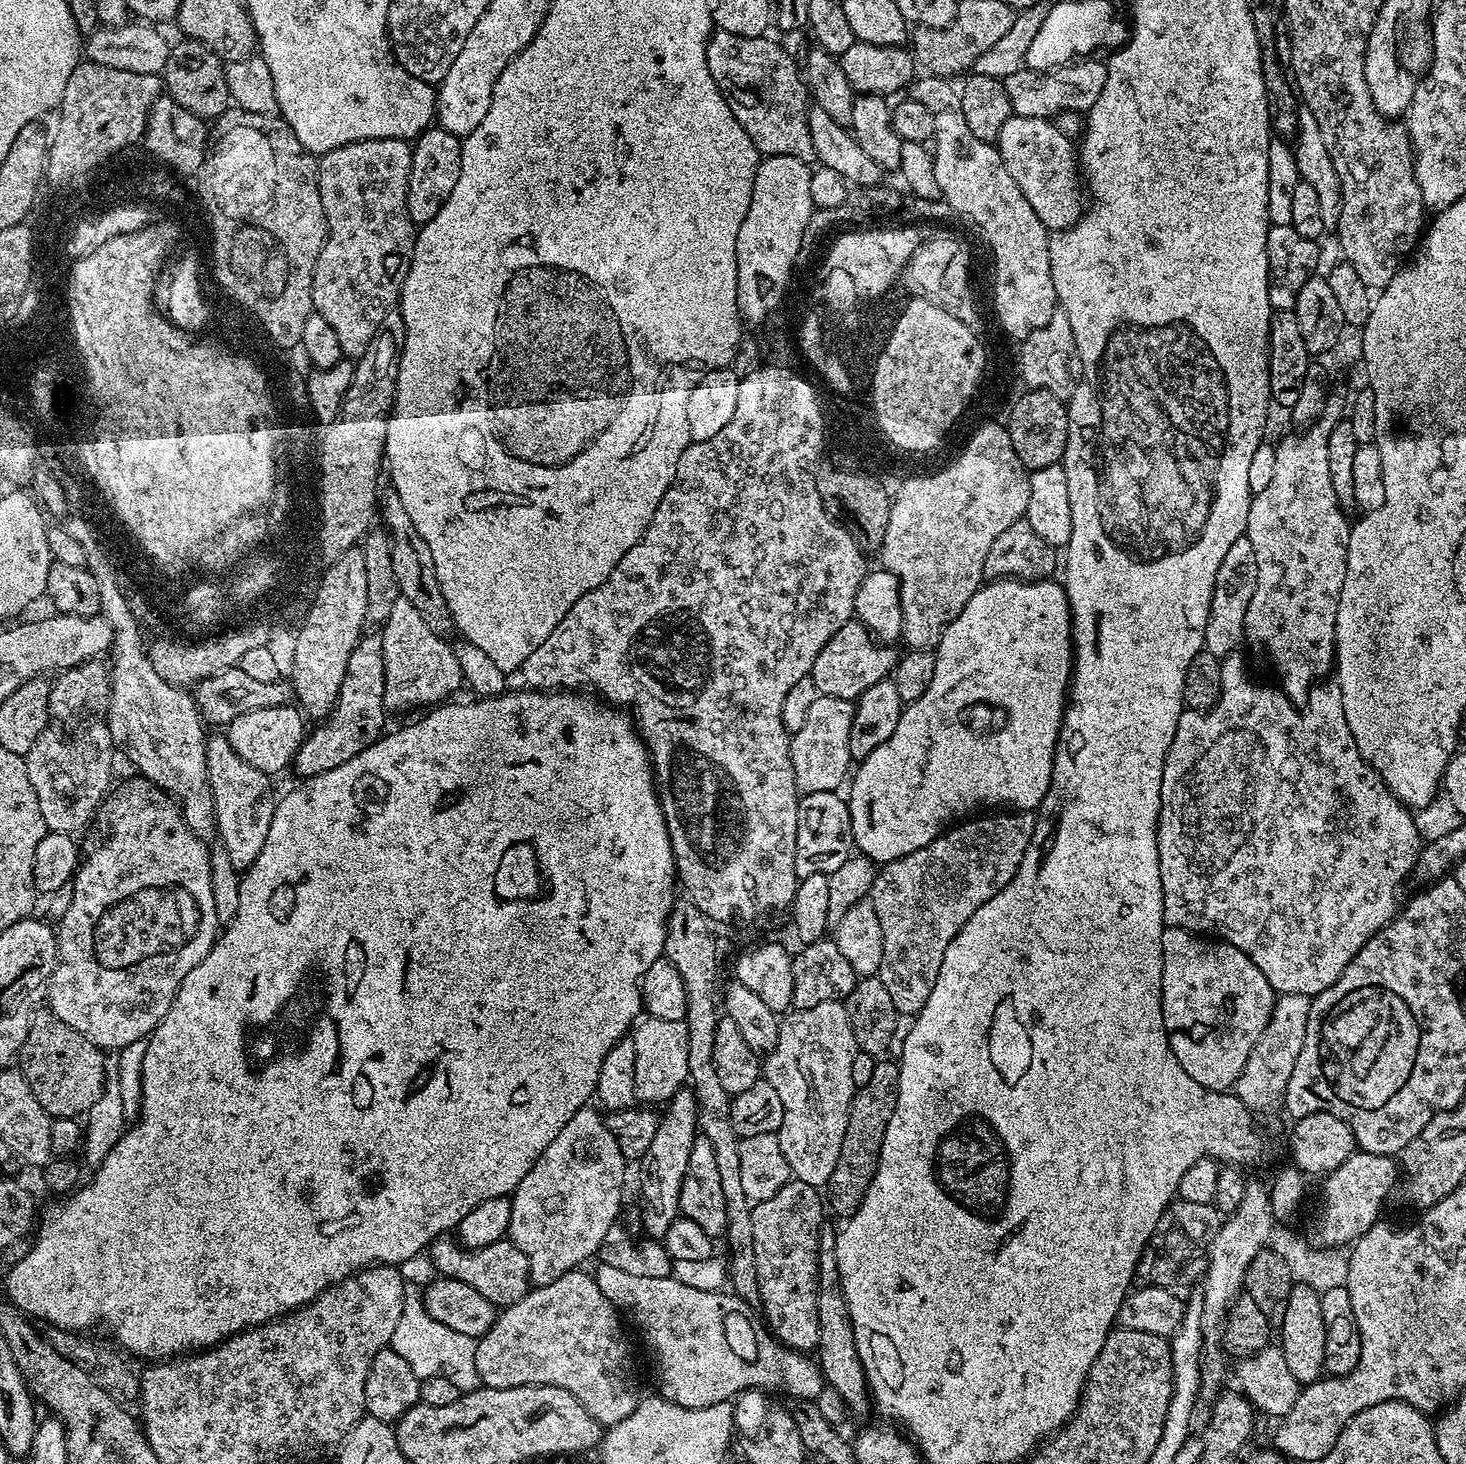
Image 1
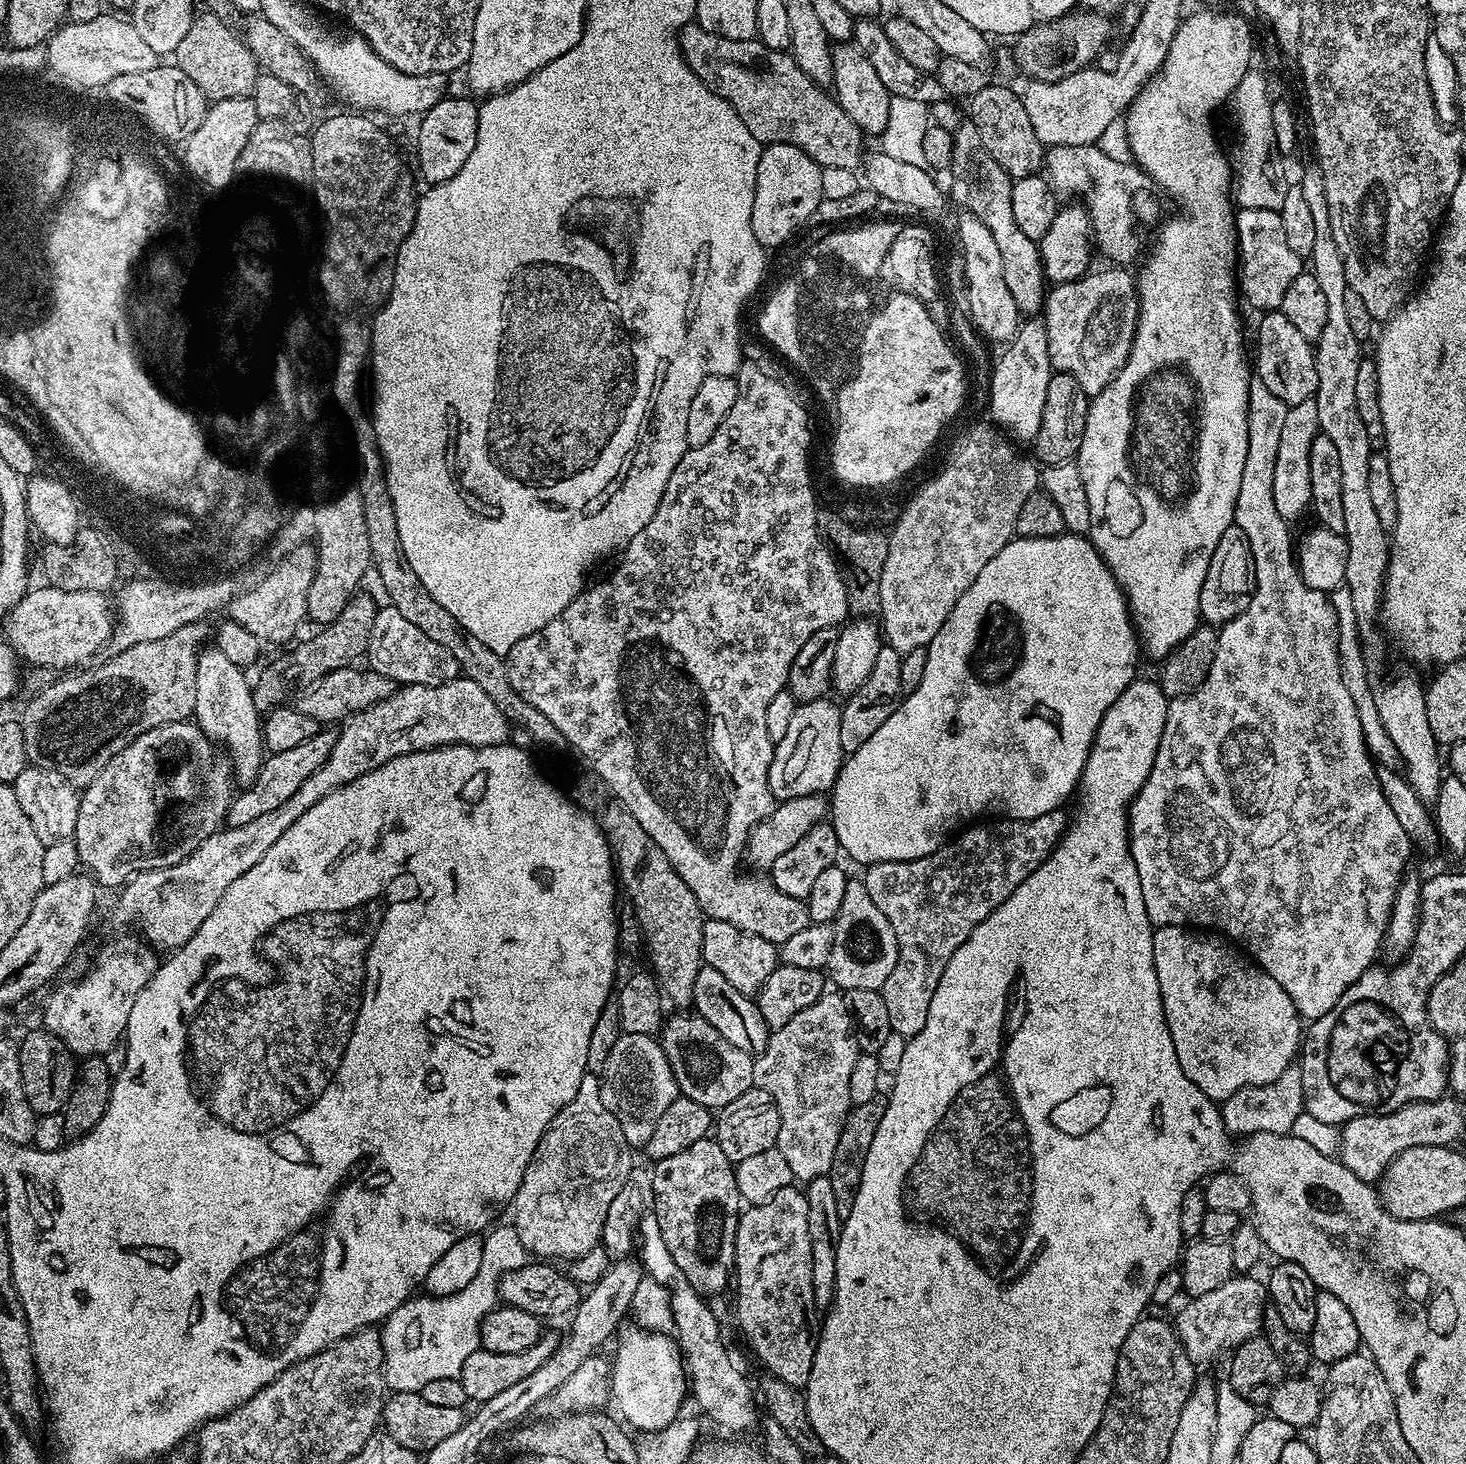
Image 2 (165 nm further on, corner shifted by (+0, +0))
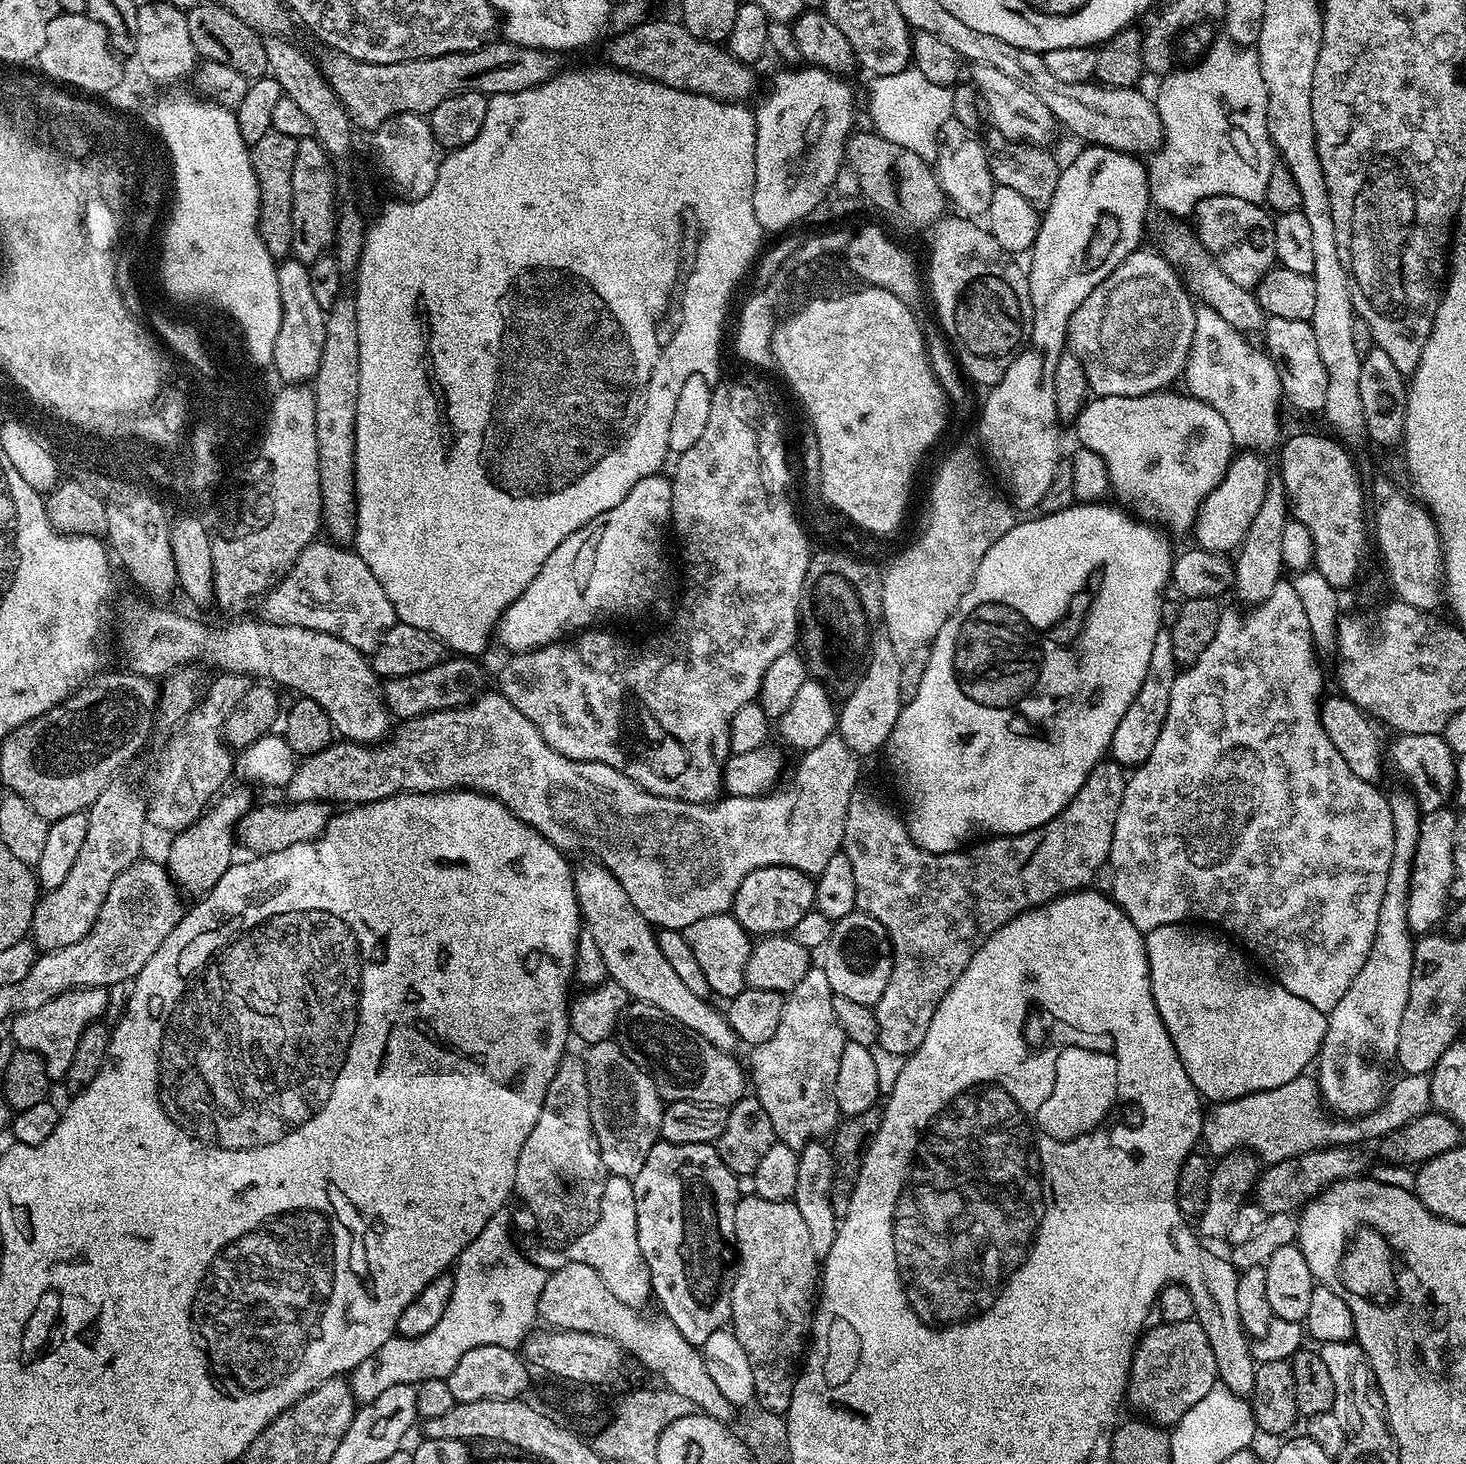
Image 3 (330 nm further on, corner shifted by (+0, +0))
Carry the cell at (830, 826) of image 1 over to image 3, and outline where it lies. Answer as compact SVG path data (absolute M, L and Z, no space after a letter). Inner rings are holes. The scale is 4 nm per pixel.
M766 866L755 868L738 881L738 894L730 912L753 937L791 933L804 916L813 911L816 903L816 885L813 877L800 868Z

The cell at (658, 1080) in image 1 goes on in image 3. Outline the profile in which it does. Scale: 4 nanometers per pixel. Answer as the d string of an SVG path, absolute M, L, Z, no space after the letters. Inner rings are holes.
M615 1039L593 1044L587 1051L583 1062L588 1083L588 1109L604 1171L608 1176L634 1178L646 1163L646 1154L650 1154L660 1140L665 1105L647 1072L623 1052Z

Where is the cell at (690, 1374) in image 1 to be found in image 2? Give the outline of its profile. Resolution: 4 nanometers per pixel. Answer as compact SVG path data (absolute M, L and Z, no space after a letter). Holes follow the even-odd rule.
M635 1322L620 1324L618 1335L615 1337L616 1357L610 1360L610 1396L616 1400L616 1408L624 1415L623 1423L629 1429L637 1428L637 1433L657 1432L670 1422L674 1422L682 1412L684 1394L689 1391L689 1381L686 1379L684 1357L680 1345L671 1335L648 1331Z

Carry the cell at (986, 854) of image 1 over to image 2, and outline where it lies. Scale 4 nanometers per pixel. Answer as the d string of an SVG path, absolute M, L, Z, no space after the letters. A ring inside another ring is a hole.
M1057 810L1050 814L1042 814L1042 818L1034 818L1033 820L1009 820L1007 818L993 820L996 820L993 824L980 824L977 828L965 827L959 835L949 839L937 852L929 856L903 860L902 862L878 862L867 865L863 869L862 879L866 890L870 893L870 898L878 905L878 910L882 910L882 914L886 914L890 926L894 926L894 938L898 938L898 962L894 962L894 970L890 973L890 978L886 978L882 989L886 1011L890 1014L890 1026L897 1037L917 1036L922 1030L922 1026L926 1026L926 1014L930 1014L930 998L934 998L934 990L938 990L938 982L946 970L946 962L950 962L950 954L954 954L954 950L958 950L958 946L962 946L962 942L966 942L966 938L970 938L974 929L994 910L998 910L998 906L1002 906L1002 902L1006 902L1006 898L1010 898L1010 894L1014 894L1014 890L1018 890L1018 886L1022 886L1022 882L1026 882L1026 878L1030 878L1030 874L1034 874L1034 870L1038 870L1038 866L1042 866L1046 862L1046 858L1056 848L1060 837L1064 835L1070 823L1070 816L1067 811Z

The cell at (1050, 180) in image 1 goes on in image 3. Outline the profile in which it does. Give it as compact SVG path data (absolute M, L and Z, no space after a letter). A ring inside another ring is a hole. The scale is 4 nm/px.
M1170 222L1164 228L1164 233L1160 236L1159 247L1162 249L1162 255L1168 259L1169 264L1175 266L1182 273L1183 283L1186 285L1189 293L1201 305L1208 305L1222 314L1226 321L1237 328L1243 334L1263 333L1266 313L1260 307L1256 300L1255 291L1238 286L1222 274L1222 270L1212 261L1211 254L1202 246L1202 242L1194 234L1191 227L1188 228L1184 222Z

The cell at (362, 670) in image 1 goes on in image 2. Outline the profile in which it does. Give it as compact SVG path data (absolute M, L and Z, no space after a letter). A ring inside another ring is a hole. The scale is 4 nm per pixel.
M317 730L313 736L306 738L306 742L301 742L299 746L293 746L290 750L273 752L263 761L261 768L258 770L257 777L252 784L247 785L243 790L237 791L229 802L226 824L229 828L246 826L246 822L251 822L253 818L258 818L262 814L268 813L269 810L278 810L286 798L291 798L294 790L314 774L330 758L330 750L334 750L336 741L336 732L332 730Z

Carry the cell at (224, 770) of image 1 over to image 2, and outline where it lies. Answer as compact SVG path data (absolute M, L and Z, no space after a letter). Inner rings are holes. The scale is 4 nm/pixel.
M214 644L202 648L196 658L194 722L210 740L228 750L235 781L242 786L252 784L266 756L262 718L246 676L245 669L234 665Z

